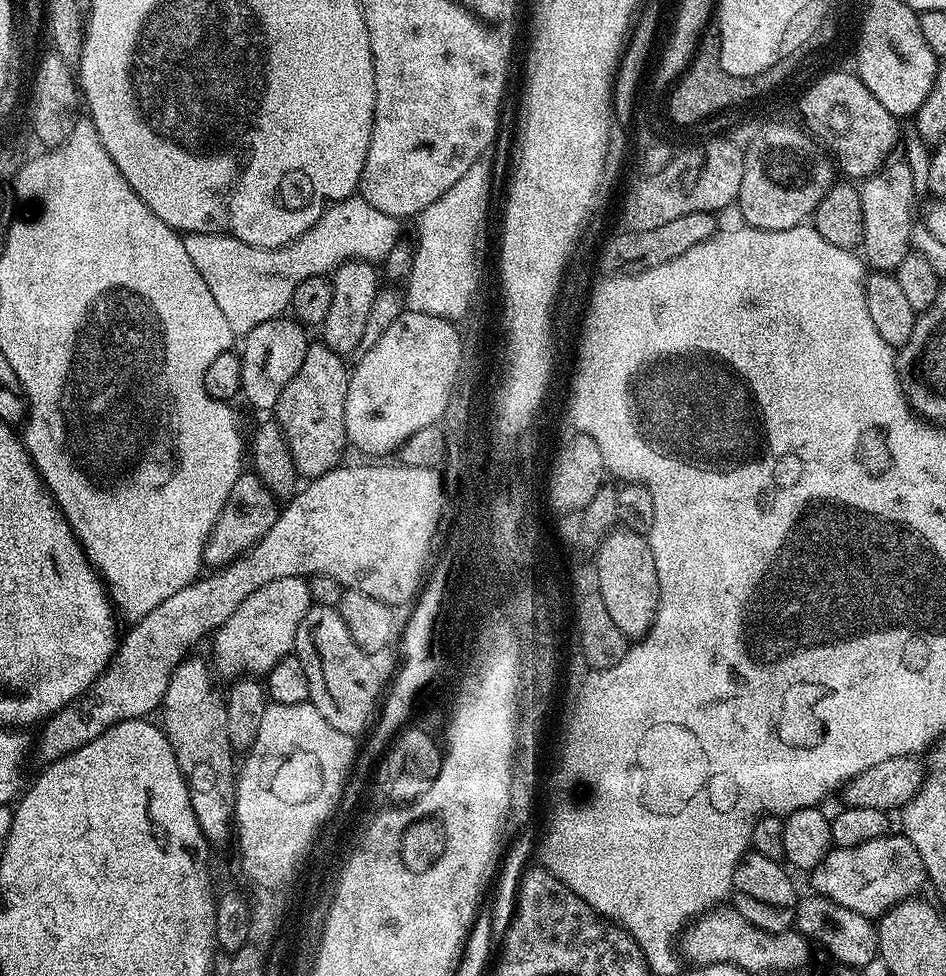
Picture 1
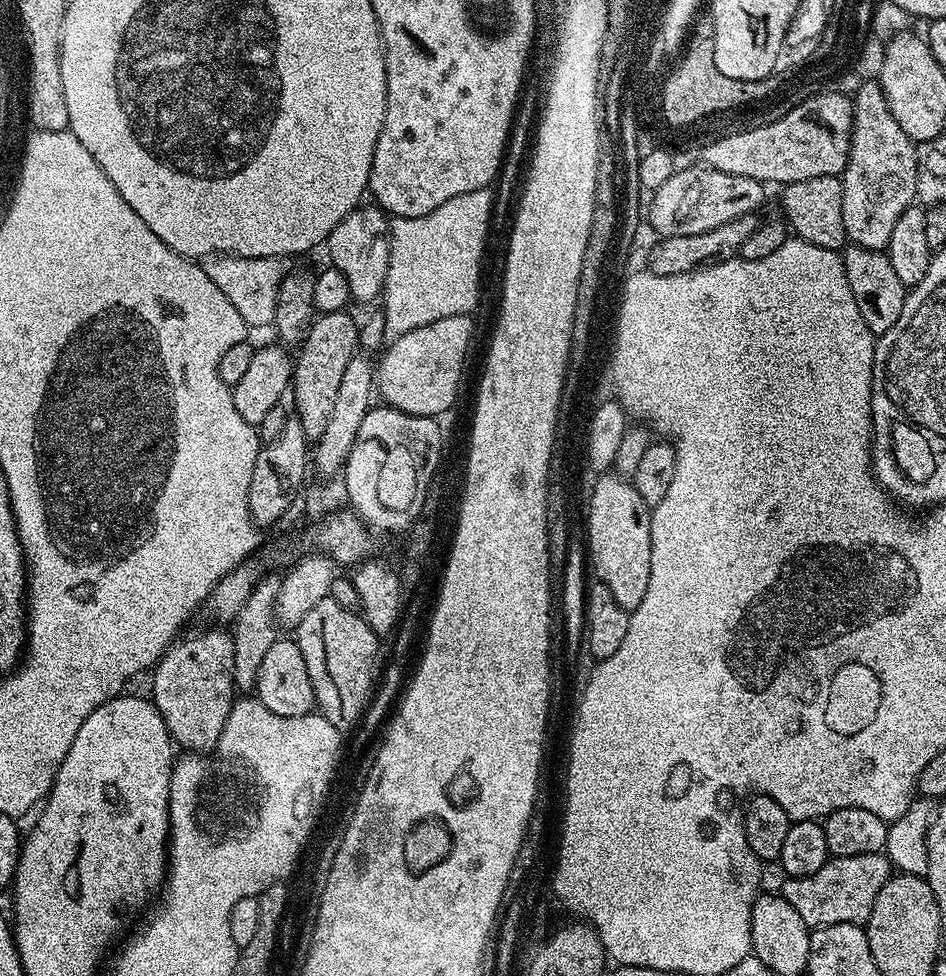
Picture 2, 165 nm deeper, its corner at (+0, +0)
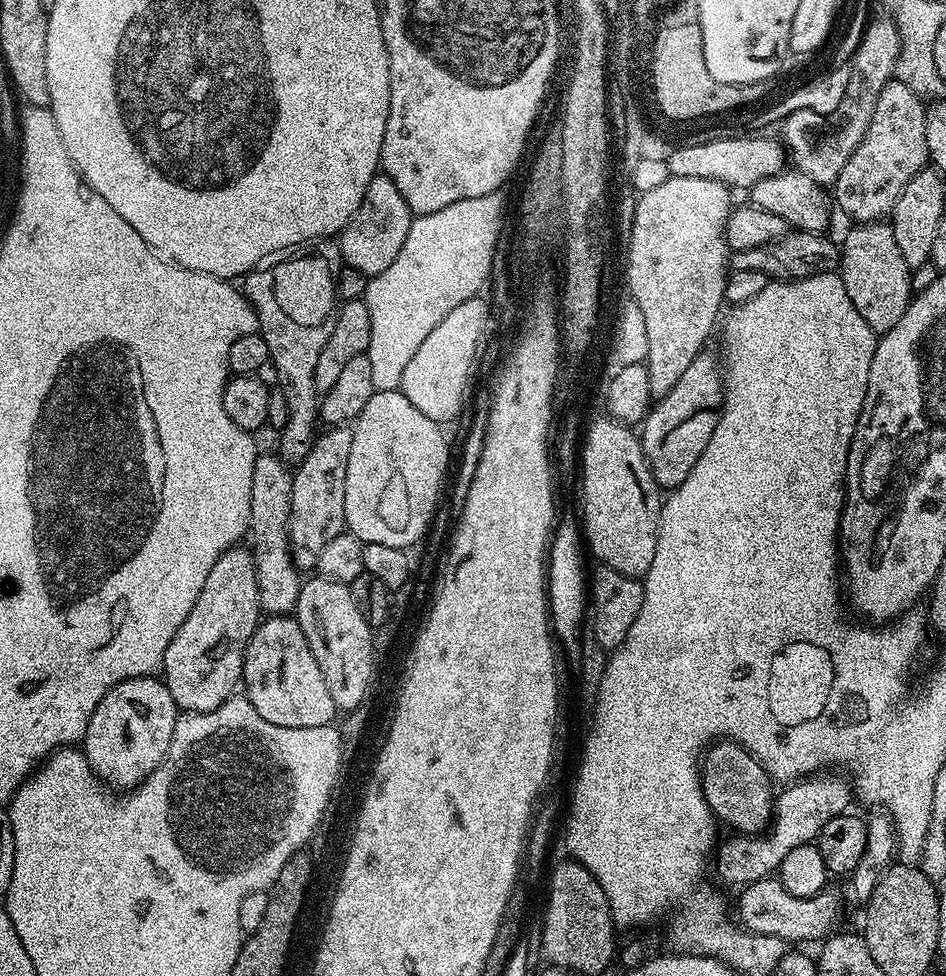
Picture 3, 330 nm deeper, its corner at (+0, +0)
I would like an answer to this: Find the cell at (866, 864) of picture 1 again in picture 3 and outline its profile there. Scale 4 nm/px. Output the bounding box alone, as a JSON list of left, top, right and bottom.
[734,878,845,942]

